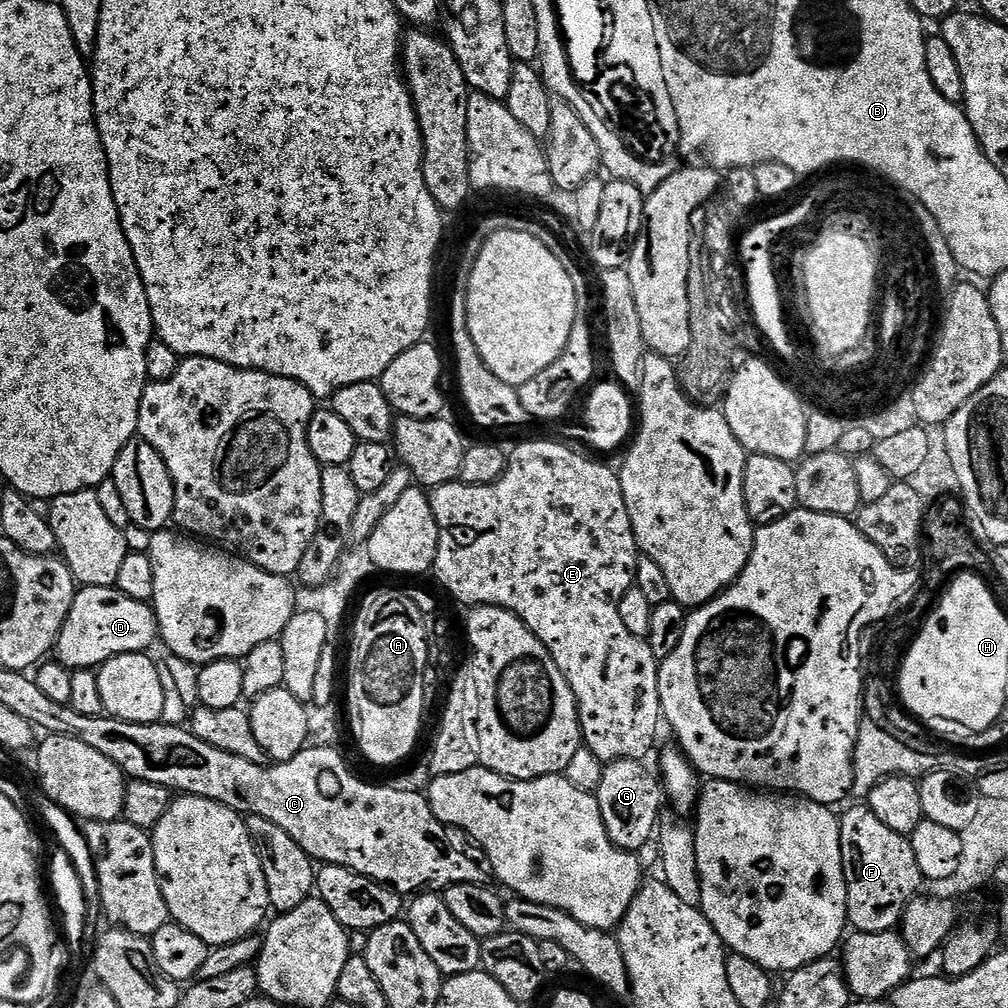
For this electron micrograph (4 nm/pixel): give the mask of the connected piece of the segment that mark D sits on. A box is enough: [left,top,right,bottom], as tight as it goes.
[54,586,159,670]

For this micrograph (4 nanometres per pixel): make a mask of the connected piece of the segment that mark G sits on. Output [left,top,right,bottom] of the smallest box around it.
[594,760,662,853]

